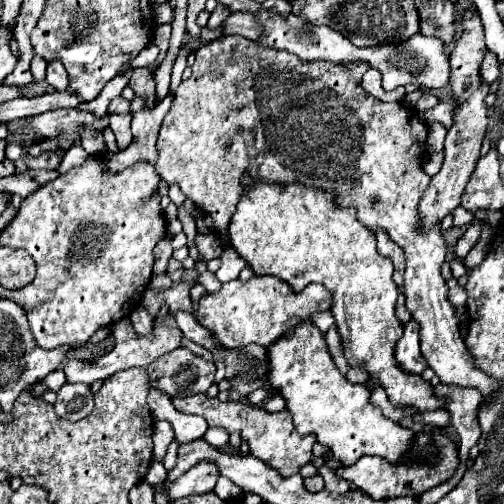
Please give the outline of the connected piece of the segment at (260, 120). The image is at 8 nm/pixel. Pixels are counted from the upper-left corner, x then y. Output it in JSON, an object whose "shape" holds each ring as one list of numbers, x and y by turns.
{"shape":[[222,36,218,40,214,40,212,44,202,46,196,52,196,62,192,66,192,76,184,82,180,82,180,86,176,88,176,98,172,102,170,112,166,114,160,134,158,134,158,160,154,164,156,172,160,174,160,178,164,182,168,182,168,186,178,184,180,190,184,192,186,198,190,198,204,216,210,216,214,220,214,234,218,234,226,244,228,244,228,226,232,220,232,214,236,210,236,204,246,196,246,186,242,186,242,176,248,174,252,180,262,180,262,182,270,182,270,184,302,184,302,186,310,186,316,190,324,190,324,192,336,192,336,204,338,206,350,206,356,210,358,220,372,232,376,232,378,228,386,230,388,236,404,250,406,254,406,272,404,272,404,294,406,294,406,308,412,312,412,318,416,322,420,322,420,348,422,348,422,356,426,358,428,366,440,376,440,380,444,384,454,384,454,386,474,386,482,392,482,396,490,396,496,392,498,382,492,380,492,376,480,372,474,366,474,360,460,336,458,330,458,322,454,318,454,306,448,302,448,286,440,274,440,268,446,260,446,242,444,242,444,234,442,234,442,224,436,224,436,228,428,228,428,232,420,232,420,212,418,212,418,204,420,204,420,196,424,194,424,190,428,188,432,176,428,176,424,172,424,160,428,156,426,150,426,138,428,138,428,126,420,120,418,112,414,112,412,108,404,106,402,102,382,102,378,98,374,98,372,94,368,94,362,88,362,76,368,70,368,64,332,64,332,62,324,62,324,60,316,60,316,62,302,62,300,58,296,58,294,54,288,52,280,52,280,50,272,50,272,48,264,48,254,44,248,38,242,36]]}

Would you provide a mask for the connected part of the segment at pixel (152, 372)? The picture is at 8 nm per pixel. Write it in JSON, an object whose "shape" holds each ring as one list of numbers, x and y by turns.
{"shape":[[176,348,154,360,146,372,152,388,176,398,204,394,214,382,216,366,192,354,188,348]]}

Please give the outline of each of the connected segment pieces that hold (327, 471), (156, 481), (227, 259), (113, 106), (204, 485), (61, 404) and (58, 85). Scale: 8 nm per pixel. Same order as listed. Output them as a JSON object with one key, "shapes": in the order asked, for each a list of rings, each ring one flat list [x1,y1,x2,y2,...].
{"shapes":[[[312,458,312,462,316,464,318,474,324,478,324,482,326,482,326,490,328,490,328,492,344,494,344,492,348,492,348,490,350,490,350,484,348,484,344,478,336,476,336,474,334,474,334,470,326,466,324,458]],[[152,462,152,466,150,466,150,470,148,470,148,474,146,474,146,482,150,484,150,486,160,486,164,480,166,480,166,470,164,470,164,466,160,464,160,462]],[[230,246,222,252,220,262,222,262,222,266,220,266,220,270,216,272,216,278,218,278,220,282,230,282,230,280,238,278,240,270,246,266,246,260,244,260,234,248,230,248]],[[118,96,118,98,114,98,114,100,110,102,108,112,110,112,110,114,128,114,128,112,130,112,130,102,124,100,122,96]],[[200,462,200,464,192,466,184,476,180,476,172,482,166,482,162,492,168,496,168,500,180,500,184,496,204,494,214,488,218,476,220,476,220,472,212,462]],[[64,384,58,390,54,408,62,420,76,422,76,420,86,418,94,408,90,386,88,384]],[[50,62,48,70,46,70,46,82,50,86,54,86,58,92,64,92,68,88,68,72,66,72,64,64]]]}

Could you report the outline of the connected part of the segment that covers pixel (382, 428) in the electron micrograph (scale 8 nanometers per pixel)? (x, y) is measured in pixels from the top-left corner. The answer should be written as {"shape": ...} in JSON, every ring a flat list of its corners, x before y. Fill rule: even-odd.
{"shape":[[308,320,300,322,288,340,268,346,270,376,268,382,286,398,286,408,294,414,294,426,300,436,314,434,328,446,342,466,352,466,360,456,380,456,390,464,408,462,414,432,382,416,382,410,370,404,370,390,362,384,350,384,334,366,322,332]]}

